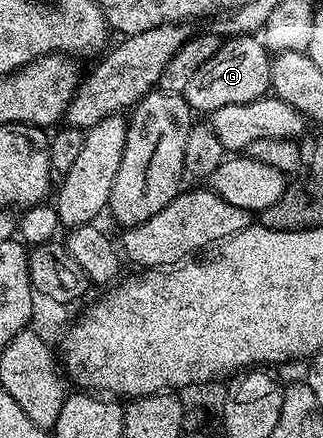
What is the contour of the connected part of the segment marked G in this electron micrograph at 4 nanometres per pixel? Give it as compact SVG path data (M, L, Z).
M256 35L228 37L216 54L191 74L191 82L187 82L183 93L185 101L197 114L212 114L219 106L253 102L270 91L270 59L269 49Z

